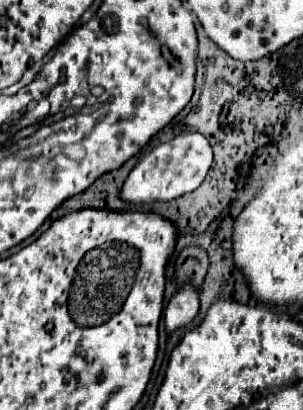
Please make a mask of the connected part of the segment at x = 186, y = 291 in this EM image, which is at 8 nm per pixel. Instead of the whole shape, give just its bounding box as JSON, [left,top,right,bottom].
[164,283,200,331]

